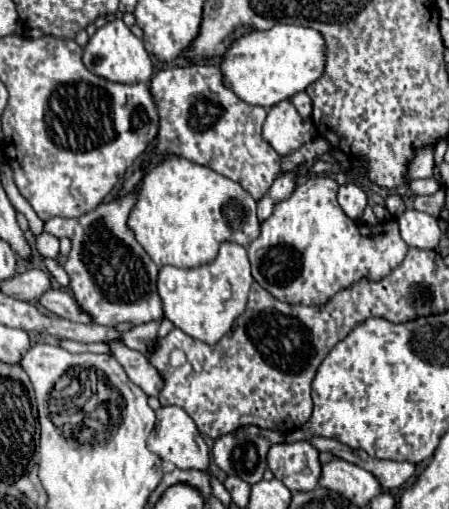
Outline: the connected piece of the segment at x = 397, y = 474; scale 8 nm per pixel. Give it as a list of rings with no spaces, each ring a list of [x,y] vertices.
[[[314,437],[310,441],[318,451],[330,451],[334,457],[340,457],[344,461],[350,461],[366,471],[370,471],[378,481],[380,485],[390,491],[390,489],[396,489],[396,487],[402,487],[410,477],[412,473],[416,471],[416,467],[412,463],[398,463],[398,461],[380,461],[380,459],[372,459],[368,457],[364,451],[354,451],[346,445],[342,445],[340,441],[334,441],[334,439],[324,439],[324,437]]]

